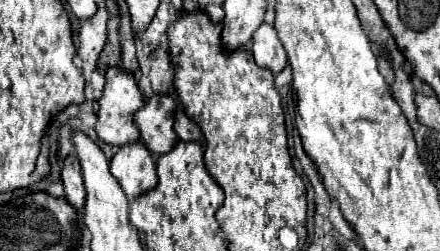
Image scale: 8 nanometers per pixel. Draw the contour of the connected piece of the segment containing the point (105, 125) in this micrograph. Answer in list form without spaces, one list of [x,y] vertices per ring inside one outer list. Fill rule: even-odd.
[[[109,67],[105,73],[105,89],[97,103],[99,103],[99,111],[97,111],[95,131],[101,141],[121,147],[121,145],[127,145],[127,143],[139,139],[139,131],[133,123],[133,115],[141,107],[143,95],[129,71],[125,71],[123,67]]]

